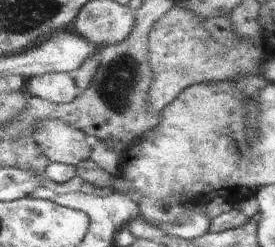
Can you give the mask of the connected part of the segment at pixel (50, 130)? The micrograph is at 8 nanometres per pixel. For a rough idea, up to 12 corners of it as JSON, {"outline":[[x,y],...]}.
{"outline":[[56,119],[37,122],[36,139],[51,160],[77,165],[89,137]]}

